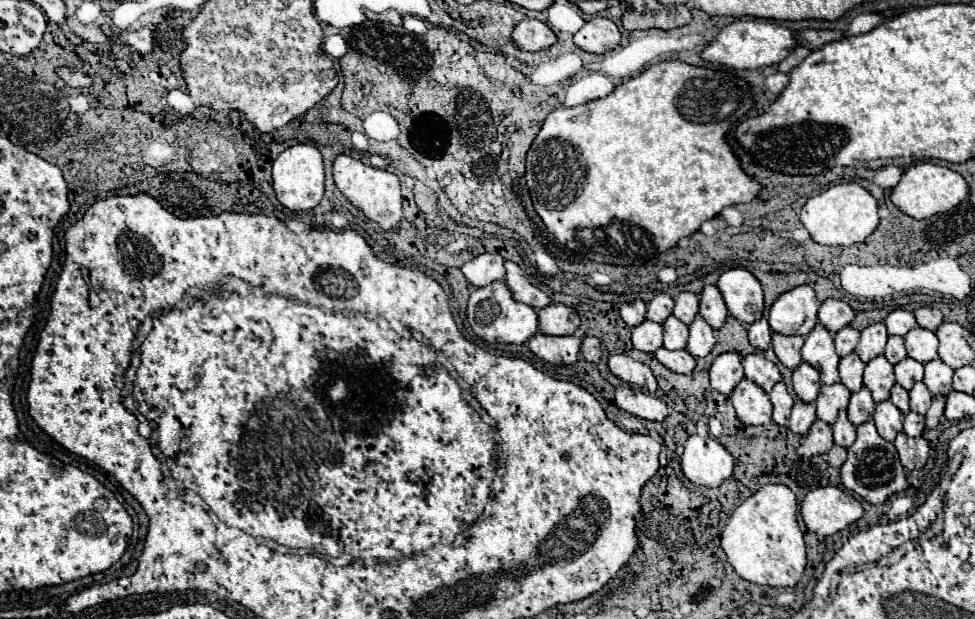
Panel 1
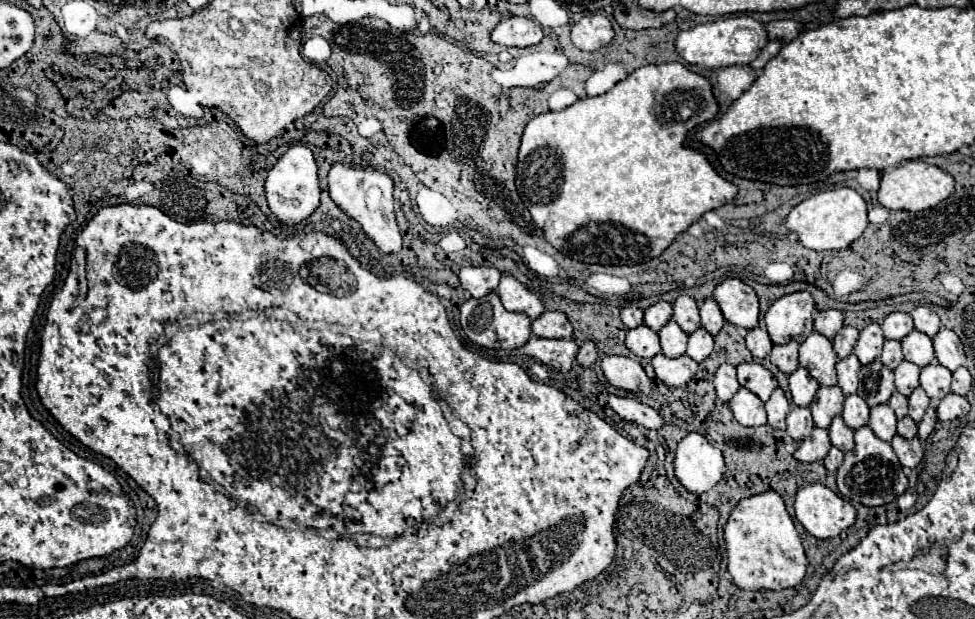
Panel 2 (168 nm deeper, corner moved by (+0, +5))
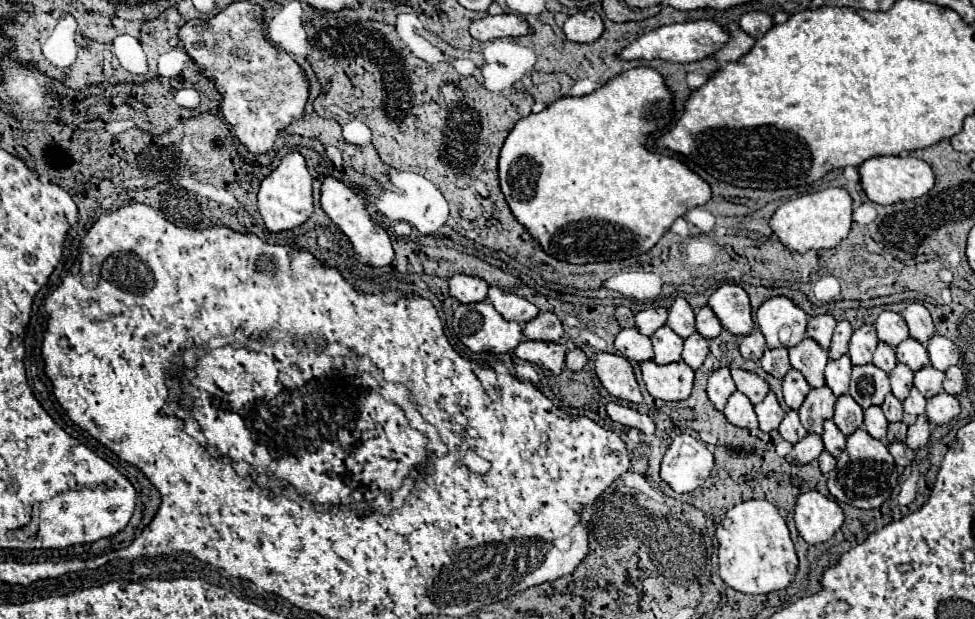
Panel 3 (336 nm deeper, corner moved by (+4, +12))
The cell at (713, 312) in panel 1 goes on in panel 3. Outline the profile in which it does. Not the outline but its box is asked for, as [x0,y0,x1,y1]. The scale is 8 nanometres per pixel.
[697,306,721,338]

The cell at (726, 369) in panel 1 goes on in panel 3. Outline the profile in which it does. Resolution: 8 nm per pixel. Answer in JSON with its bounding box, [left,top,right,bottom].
[707,368,735,410]

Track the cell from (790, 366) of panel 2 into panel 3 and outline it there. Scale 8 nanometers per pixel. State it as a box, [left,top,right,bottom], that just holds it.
[761,348,791,378]

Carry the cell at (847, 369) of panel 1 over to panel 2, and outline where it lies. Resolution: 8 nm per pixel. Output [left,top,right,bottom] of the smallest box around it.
[835,355,859,395]

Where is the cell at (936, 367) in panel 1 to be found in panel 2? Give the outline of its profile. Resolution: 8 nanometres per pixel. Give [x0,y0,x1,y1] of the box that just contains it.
[921,363,951,399]

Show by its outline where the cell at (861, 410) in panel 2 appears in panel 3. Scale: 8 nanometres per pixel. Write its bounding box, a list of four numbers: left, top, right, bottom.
[833,394,863,436]

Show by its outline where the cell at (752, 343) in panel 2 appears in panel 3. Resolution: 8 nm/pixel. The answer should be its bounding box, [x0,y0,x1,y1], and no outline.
[739,330,767,362]

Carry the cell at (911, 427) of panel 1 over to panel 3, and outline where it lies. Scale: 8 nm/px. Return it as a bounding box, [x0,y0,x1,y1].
[887,422,907,442]

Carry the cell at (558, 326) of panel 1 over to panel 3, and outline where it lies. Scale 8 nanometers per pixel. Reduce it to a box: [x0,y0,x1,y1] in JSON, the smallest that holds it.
[523,312,563,342]

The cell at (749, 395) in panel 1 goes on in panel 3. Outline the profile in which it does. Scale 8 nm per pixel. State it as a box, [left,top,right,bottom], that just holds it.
[723,392,759,428]

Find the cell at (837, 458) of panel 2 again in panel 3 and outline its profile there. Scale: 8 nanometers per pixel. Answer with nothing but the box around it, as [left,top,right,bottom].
[817,450,837,474]

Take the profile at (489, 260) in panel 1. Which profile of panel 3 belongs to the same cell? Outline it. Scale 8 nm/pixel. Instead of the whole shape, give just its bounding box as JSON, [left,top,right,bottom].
[449,274,489,304]

